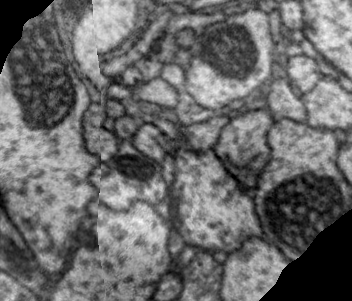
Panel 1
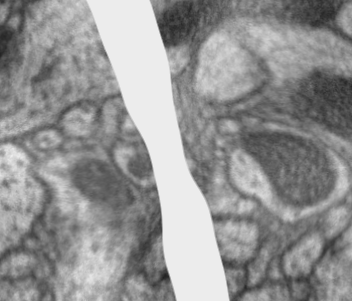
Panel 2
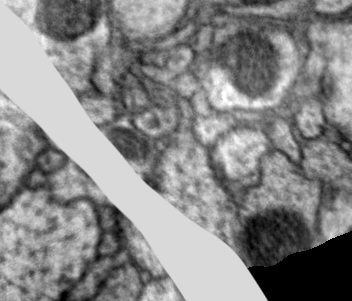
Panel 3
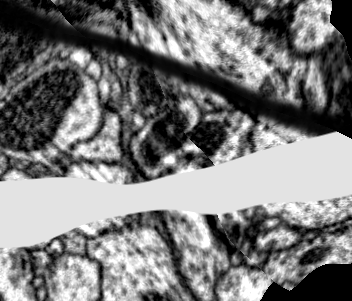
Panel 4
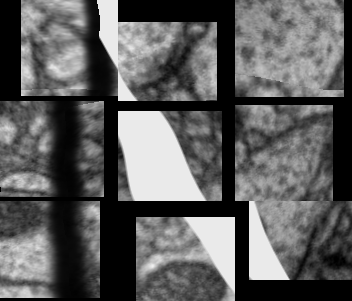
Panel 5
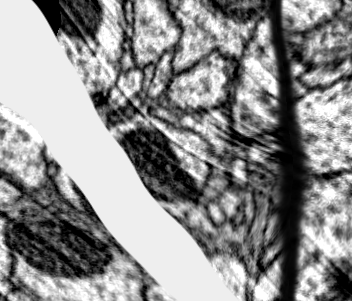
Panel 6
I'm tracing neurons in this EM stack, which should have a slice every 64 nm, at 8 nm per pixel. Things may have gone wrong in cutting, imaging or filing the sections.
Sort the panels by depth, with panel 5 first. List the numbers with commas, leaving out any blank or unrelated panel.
5, 1, 3, 6, 2, 4

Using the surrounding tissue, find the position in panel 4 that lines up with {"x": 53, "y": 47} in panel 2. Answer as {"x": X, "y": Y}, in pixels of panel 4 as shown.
{"x": 219, "y": 49}

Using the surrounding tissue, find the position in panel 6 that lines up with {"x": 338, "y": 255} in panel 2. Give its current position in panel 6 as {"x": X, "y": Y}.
{"x": 96, "y": 89}

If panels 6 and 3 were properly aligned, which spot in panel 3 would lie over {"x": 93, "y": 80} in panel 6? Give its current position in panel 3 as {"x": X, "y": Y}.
{"x": 344, "y": 100}

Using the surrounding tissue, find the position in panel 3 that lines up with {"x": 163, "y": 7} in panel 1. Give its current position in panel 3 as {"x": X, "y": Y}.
{"x": 214, "y": 0}

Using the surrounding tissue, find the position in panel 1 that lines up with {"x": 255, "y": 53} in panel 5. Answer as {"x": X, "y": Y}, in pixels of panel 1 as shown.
{"x": 116, "y": 240}

